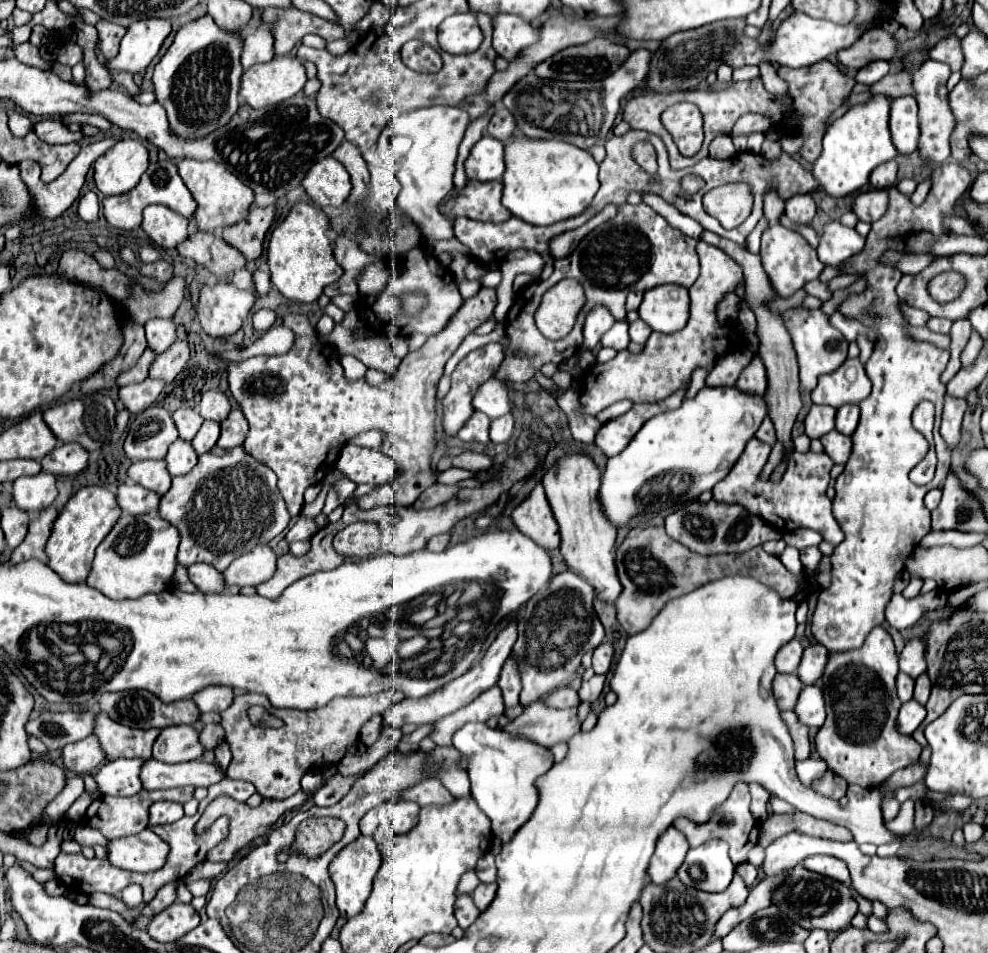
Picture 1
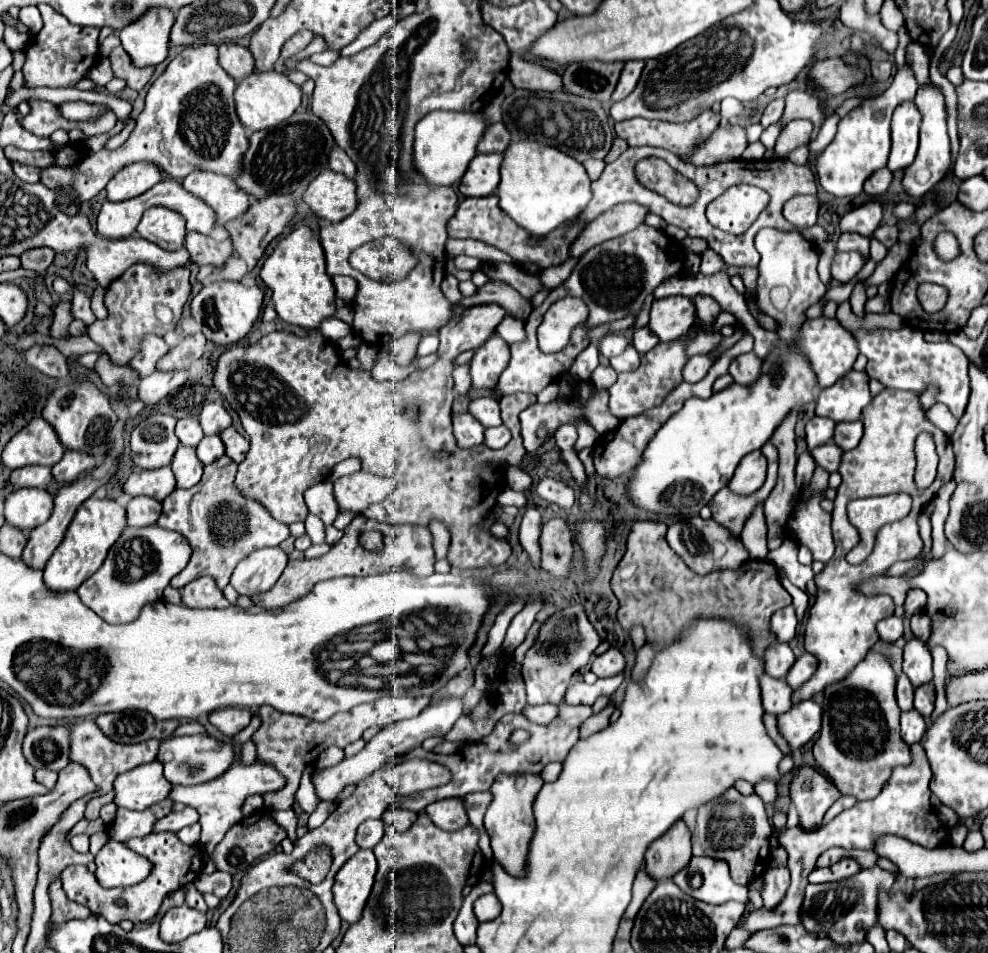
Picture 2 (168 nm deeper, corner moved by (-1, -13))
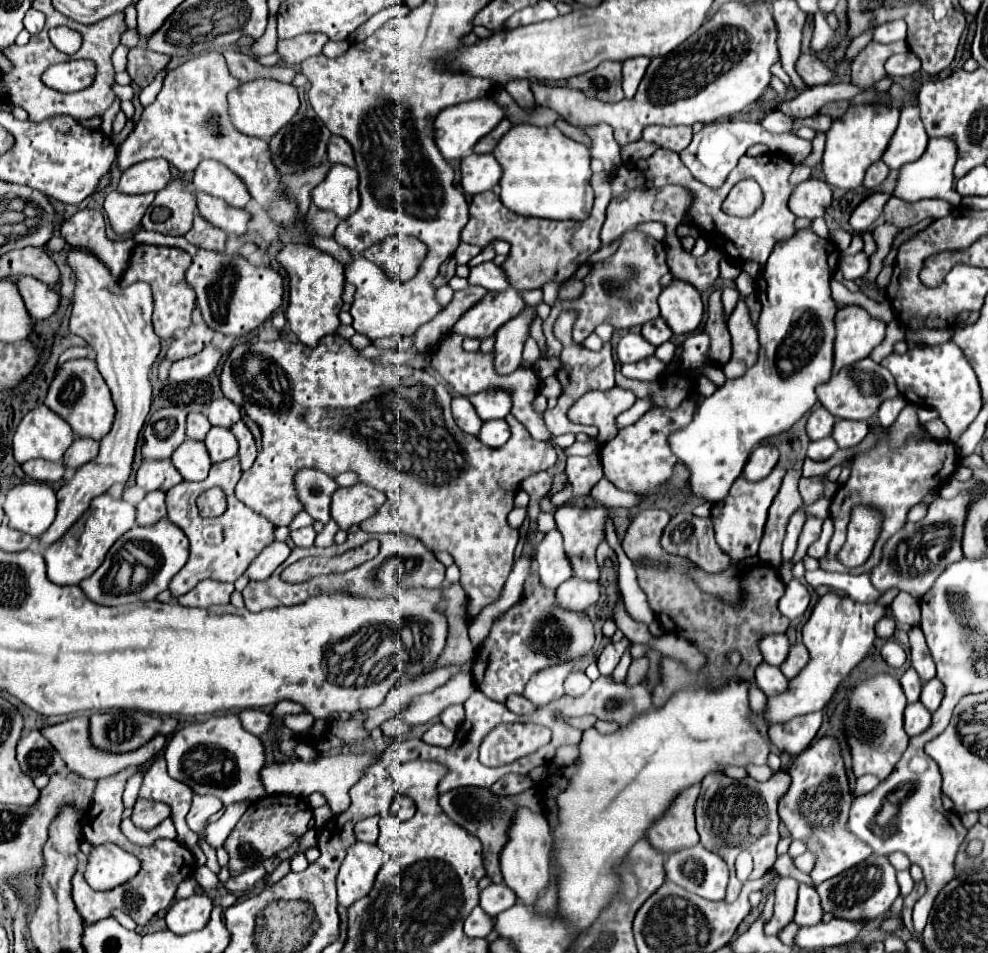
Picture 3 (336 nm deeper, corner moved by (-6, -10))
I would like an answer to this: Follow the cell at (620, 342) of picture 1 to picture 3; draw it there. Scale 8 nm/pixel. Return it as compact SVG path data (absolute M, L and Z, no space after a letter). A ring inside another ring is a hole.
M648 357L638 363L626 363L622 365L622 375L628 379L638 379L638 381L656 381L666 369L666 363L662 363L656 357Z

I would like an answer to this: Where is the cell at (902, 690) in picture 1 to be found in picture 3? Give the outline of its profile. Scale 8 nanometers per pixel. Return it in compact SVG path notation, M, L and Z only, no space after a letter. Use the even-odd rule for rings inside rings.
M910 667L902 677L900 677L900 685L906 693L908 703L916 703L920 699L920 689L922 689L922 681L918 677L918 673Z

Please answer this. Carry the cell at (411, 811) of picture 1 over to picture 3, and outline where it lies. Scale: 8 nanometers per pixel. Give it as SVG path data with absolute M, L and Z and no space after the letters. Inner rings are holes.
M396 795L396 797L394 797L394 803L392 803L392 813L394 813L398 819L406 821L406 819L414 817L416 805L414 805L414 801L412 801L410 797L406 797L406 795Z

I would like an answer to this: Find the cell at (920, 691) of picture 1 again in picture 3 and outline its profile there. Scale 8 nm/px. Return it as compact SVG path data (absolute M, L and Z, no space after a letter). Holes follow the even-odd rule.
M930 679L928 683L924 683L920 701L924 703L924 707L926 707L928 711L934 713L934 711L940 707L942 697L944 697L944 685L942 685L942 681L938 681L938 679Z

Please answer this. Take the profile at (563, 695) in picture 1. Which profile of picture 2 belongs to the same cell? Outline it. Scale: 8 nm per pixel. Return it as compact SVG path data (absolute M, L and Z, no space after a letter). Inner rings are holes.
M543 704L543 706L525 706L523 714L535 724L549 724L557 718L559 706L557 704Z

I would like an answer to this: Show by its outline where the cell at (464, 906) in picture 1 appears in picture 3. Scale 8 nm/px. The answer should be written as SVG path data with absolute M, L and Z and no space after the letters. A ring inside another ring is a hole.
M476 907L464 923L464 933L468 937L488 937L488 933L492 929L494 929L494 919L490 915L486 915L480 907Z

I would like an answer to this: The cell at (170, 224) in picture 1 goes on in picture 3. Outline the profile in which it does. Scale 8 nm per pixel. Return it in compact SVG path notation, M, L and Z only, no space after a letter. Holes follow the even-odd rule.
M180 177L170 179L170 183L156 193L152 207L168 207L172 215L164 223L154 223L150 219L152 209L148 209L148 213L142 217L142 227L146 231L158 231L162 235L186 235L192 227L192 219L196 213L194 189L188 181Z

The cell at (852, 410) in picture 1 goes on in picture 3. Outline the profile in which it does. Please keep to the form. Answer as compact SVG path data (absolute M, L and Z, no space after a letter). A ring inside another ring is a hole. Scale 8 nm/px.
M836 421L832 437L840 449L848 449L858 445L868 435L868 431L870 427L866 421Z

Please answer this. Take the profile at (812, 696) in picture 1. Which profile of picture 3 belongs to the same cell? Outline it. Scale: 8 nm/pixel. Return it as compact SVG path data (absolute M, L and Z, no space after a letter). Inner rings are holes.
M808 713L794 717L782 725L772 725L768 729L768 739L786 755L800 755L816 737L822 725L822 713Z

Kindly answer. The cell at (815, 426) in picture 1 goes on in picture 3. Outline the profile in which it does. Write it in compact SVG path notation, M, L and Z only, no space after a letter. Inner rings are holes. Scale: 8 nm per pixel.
M818 407L818 409L812 411L812 415L808 417L808 423L806 423L808 437L810 437L812 441L818 441L818 439L830 437L834 423L836 423L836 417L834 417L828 409Z

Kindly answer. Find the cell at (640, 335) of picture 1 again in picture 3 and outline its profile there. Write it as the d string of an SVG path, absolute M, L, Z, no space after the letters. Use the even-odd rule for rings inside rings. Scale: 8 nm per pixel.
M656 317L656 319L642 325L642 335L644 335L646 341L650 341L652 345L658 347L658 345L662 345L664 341L668 341L672 337L672 331L666 325L666 321L662 321L662 317Z

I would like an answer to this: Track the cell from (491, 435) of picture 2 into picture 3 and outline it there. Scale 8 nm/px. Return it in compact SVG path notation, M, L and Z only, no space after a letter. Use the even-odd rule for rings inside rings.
M484 421L478 433L478 439L488 447L502 447L510 437L506 421Z

